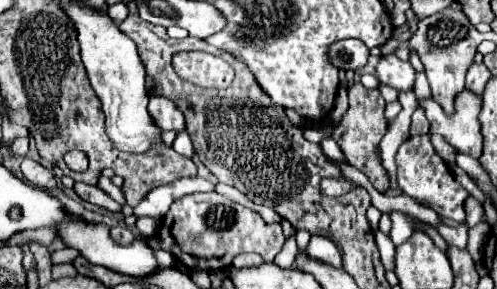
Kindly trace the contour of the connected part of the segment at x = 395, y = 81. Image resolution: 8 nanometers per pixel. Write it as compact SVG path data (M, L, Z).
M394 54L384 56L378 66L378 80L382 84L388 84L392 88L396 88L398 92L406 92L406 90L414 90L414 80L416 80L416 72L410 66L410 62L402 62L398 60Z

